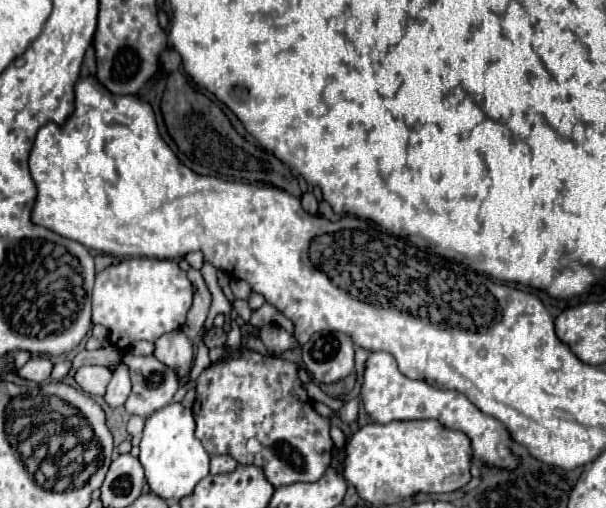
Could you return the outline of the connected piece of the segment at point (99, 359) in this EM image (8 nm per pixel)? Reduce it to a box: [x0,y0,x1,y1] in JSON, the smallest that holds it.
[67,346,123,376]

